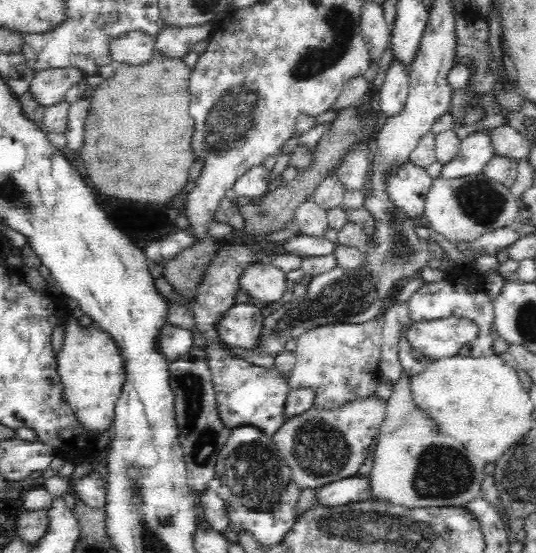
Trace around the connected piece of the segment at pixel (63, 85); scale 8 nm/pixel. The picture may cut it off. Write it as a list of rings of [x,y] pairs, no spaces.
[[[76,68],[39,70],[34,72],[30,92],[43,107],[53,106],[64,102],[68,90],[81,83],[85,77]]]

